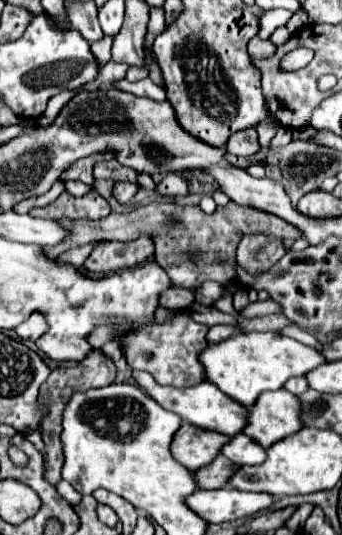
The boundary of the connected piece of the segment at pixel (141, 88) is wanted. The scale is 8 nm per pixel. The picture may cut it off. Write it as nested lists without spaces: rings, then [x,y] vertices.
[[[149,78],[139,80],[139,82],[117,82],[115,86],[117,86],[119,90],[131,92],[131,94],[135,94],[135,96],[145,96],[145,98],[151,98],[151,100],[155,100],[155,102],[165,102],[165,100],[167,100],[165,90],[163,90],[159,84],[151,82]]]

